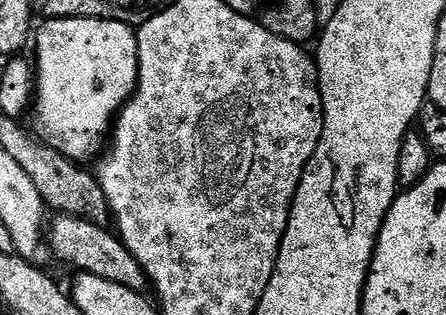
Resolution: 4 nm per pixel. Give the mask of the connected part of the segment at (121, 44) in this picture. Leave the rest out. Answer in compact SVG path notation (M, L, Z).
M52 19L46 20L43 28L38 28L33 39L35 47L35 59L33 58L33 114L30 116L30 126L36 139L40 139L45 145L57 149L65 157L74 159L76 163L83 165L91 159L99 150L106 148L109 143L109 132L113 127L113 120L123 110L128 99L135 93L135 86L139 80L139 37L136 28L129 23L113 21L112 19Z

